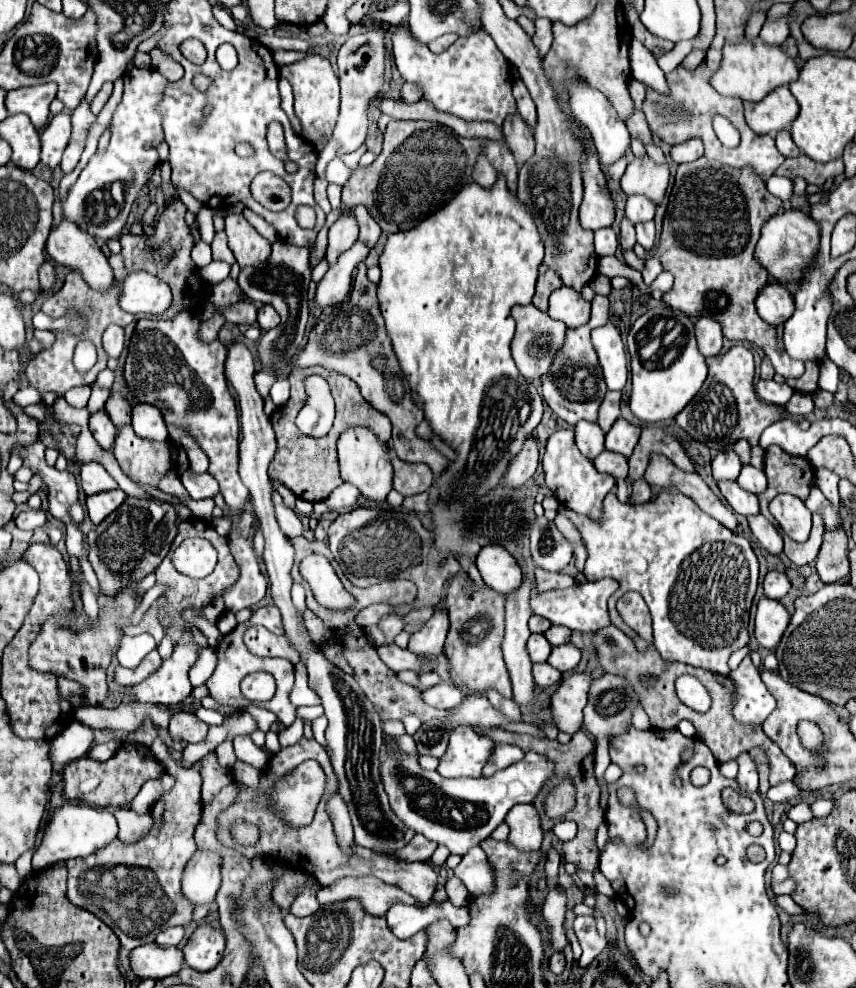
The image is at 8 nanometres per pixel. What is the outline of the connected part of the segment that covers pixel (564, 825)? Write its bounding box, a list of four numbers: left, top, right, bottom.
[552,820,576,842]

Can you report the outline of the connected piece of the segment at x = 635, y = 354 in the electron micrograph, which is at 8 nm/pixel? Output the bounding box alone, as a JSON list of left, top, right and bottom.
[626,302,708,422]

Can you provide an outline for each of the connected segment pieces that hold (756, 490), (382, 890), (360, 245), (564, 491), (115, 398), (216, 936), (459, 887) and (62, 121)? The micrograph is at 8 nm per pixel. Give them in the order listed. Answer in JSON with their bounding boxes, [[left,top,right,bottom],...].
[[736,464,766,494],[318,876,420,916],[316,240,370,306],[542,430,616,520],[104,392,132,426],[184,924,224,972],[445,877,470,906],[40,112,72,168]]

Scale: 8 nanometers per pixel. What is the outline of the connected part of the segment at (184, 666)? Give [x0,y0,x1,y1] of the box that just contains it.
[122,632,204,704]

